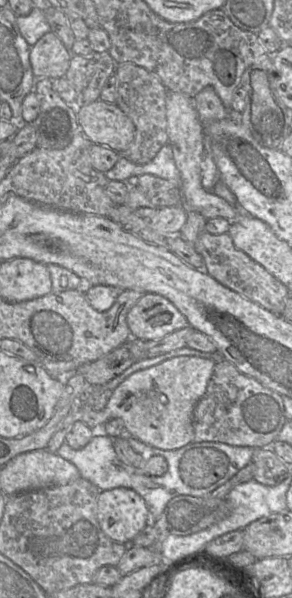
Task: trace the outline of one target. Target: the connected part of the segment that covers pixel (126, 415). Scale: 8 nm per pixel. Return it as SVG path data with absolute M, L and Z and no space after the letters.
M197 356L174 357L174 358L165 360L155 366L149 367L147 369L139 370L139 371L136 371L135 373L131 374L129 377L127 377L122 383L120 383L112 391L110 398L108 400L108 403L103 410L95 411L93 409L93 407L83 404L86 402L79 402L78 397L77 397L77 400L74 404L74 408L71 411L74 412L75 420L76 420L76 415L78 415L78 418L80 420L82 420L84 423L86 423L90 428L92 428L94 430L99 430L99 428L101 426L103 426L107 421L109 421L111 419L122 419L124 422L126 434L132 436L132 437L135 437L138 440L140 440L140 441L142 441L152 447L156 447L159 449L163 449L163 450L179 449L179 448L193 442L193 440L194 440L194 426L193 426L194 409L195 409L196 404L198 403L198 401L203 397L203 395L206 392L207 385L208 385L208 382L212 376L215 364L216 364L216 362L212 359L199 358Z

